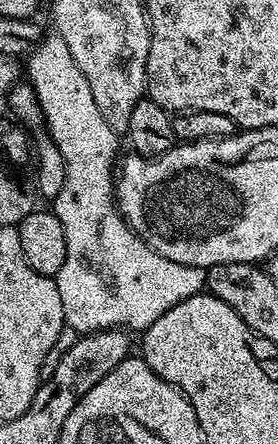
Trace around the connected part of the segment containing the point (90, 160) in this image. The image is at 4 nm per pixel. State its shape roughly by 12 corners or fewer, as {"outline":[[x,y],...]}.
{"outline":[[67,44],[27,81],[65,165],[55,276],[78,334],[143,332],[202,293],[115,197],[119,136]]}

